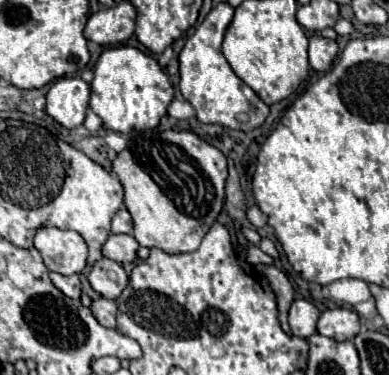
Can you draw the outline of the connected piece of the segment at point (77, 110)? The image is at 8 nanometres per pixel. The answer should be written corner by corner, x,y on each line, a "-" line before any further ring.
62,77
46,95
46,113
60,125
74,129
84,123
88,101
90,85
82,77

